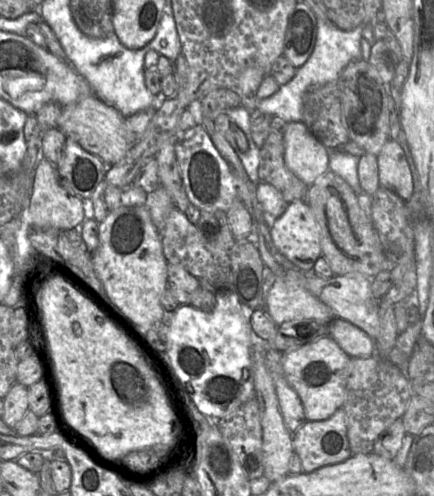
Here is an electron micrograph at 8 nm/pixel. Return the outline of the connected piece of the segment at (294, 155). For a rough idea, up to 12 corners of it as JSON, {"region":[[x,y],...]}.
{"region":[[303,122],[283,133],[286,167],[311,186],[329,149]]}

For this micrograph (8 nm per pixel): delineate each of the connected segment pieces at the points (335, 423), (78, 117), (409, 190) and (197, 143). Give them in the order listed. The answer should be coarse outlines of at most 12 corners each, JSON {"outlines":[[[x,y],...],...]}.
{"outlines":[[[343,407],[305,421],[292,445],[305,473],[349,458]],[[90,94],[57,128],[106,165],[131,146],[125,117]],[[397,140],[377,156],[380,187],[404,201],[413,177]],[[197,124],[176,141],[190,203],[227,212],[238,199],[230,166]]]}

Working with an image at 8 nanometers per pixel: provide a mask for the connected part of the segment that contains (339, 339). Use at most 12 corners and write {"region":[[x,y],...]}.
{"region":[[335,318],[329,336],[351,358],[376,354],[376,343],[354,324]]}

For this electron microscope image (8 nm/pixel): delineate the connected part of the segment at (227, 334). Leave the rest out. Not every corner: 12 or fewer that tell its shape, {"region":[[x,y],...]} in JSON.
{"region":[[232,289],[179,305],[162,353],[199,411],[255,398],[252,330]]}

